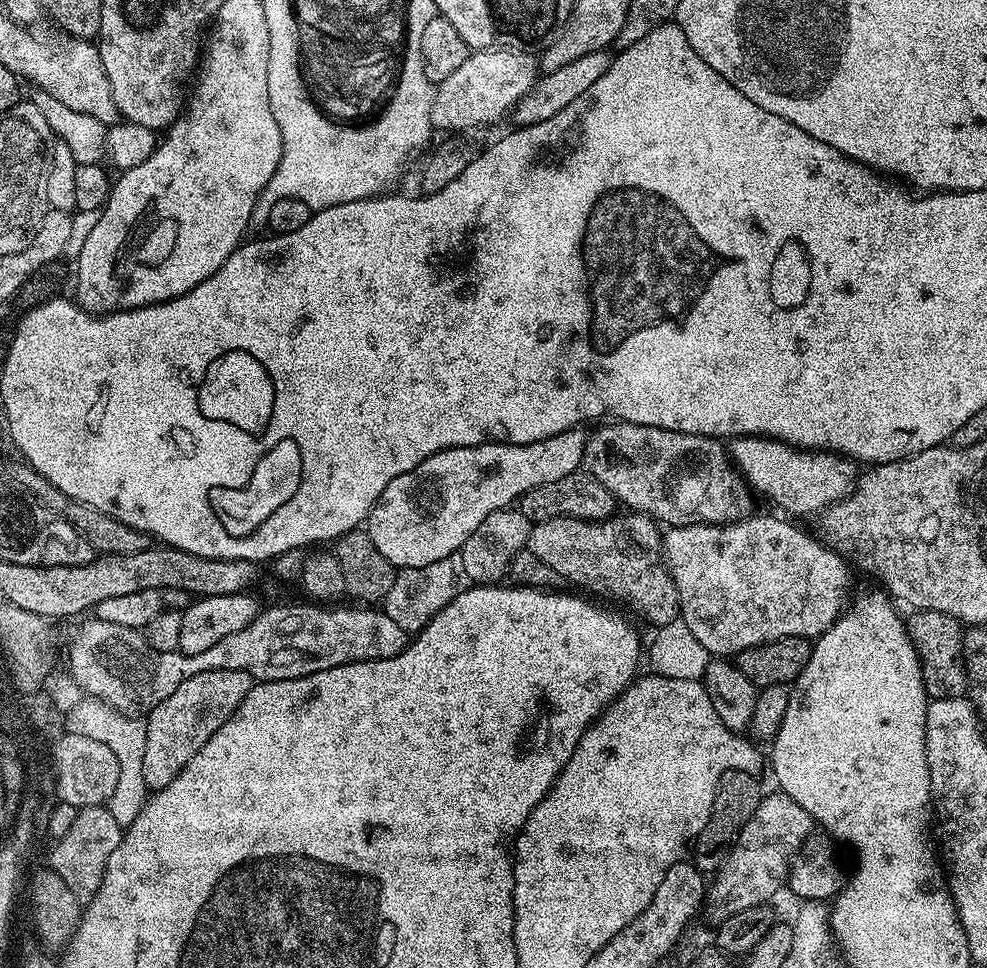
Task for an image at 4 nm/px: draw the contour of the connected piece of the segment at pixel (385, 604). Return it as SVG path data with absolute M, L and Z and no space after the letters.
M458 554L438 558L438 562L430 562L430 566L402 568L396 573L390 594L382 601L382 611L394 618L394 622L398 622L404 632L415 634L421 632L425 623L434 618L434 614L450 606L450 602L454 602L454 598L458 598L458 594L462 594L469 586L466 566L462 566L462 558Z

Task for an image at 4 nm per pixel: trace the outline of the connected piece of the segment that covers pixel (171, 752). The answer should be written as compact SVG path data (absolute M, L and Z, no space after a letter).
M218 670L194 674L194 678L186 678L186 682L182 682L182 686L178 686L178 690L174 690L174 694L166 698L166 702L154 706L151 712L147 713L146 754L142 762L142 778L146 778L149 789L165 788L170 786L170 782L174 782L174 778L178 778L186 762L190 762L190 758L194 758L194 754L198 754L198 750L206 746L208 739L235 714L238 706L246 698L246 694L250 694L253 683L253 678L248 672Z

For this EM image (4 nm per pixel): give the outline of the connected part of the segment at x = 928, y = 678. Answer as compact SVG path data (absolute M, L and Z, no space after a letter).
M916 610L907 617L908 636L920 659L924 690L934 700L958 698L968 692L968 667L964 665L965 629L950 614Z

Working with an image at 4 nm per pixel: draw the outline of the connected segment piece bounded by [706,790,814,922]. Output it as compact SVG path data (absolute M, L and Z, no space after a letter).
M773 790L769 796L768 793L761 795L758 810L754 810L750 822L746 822L746 826L742 826L742 830L736 836L734 847L715 873L716 881L713 884L711 881L710 887L707 889L706 912L708 908L709 918L716 920L715 922L722 922L742 910L750 910L750 906L769 903L773 899L771 896L779 888L783 889L787 885L788 871L792 869L792 862L813 832L812 816L806 814L806 810L802 810L802 806L798 806L798 802L794 802L794 798L790 798L779 790Z

